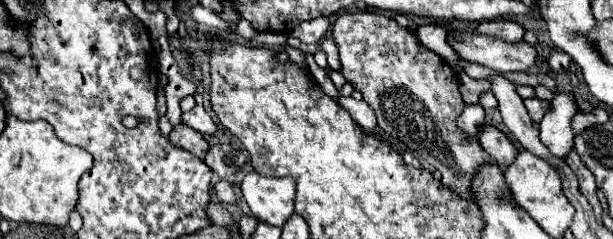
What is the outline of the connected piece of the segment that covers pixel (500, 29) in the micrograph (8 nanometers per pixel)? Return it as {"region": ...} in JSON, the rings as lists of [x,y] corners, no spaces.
{"region":[[[490,20],[490,22],[482,22],[480,26],[476,26],[478,34],[488,34],[494,38],[502,38],[504,42],[522,42],[524,40],[524,28],[518,22],[512,20]]]}

